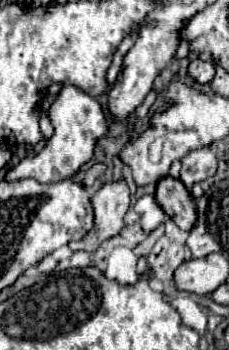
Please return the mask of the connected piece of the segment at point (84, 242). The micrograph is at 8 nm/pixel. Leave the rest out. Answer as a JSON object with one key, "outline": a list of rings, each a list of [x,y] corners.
{"outline":[[[124,180],[104,184],[94,196],[94,228],[78,242],[70,242],[72,250],[94,252],[104,240],[116,236],[124,228],[124,214],[130,208],[130,192]]]}

